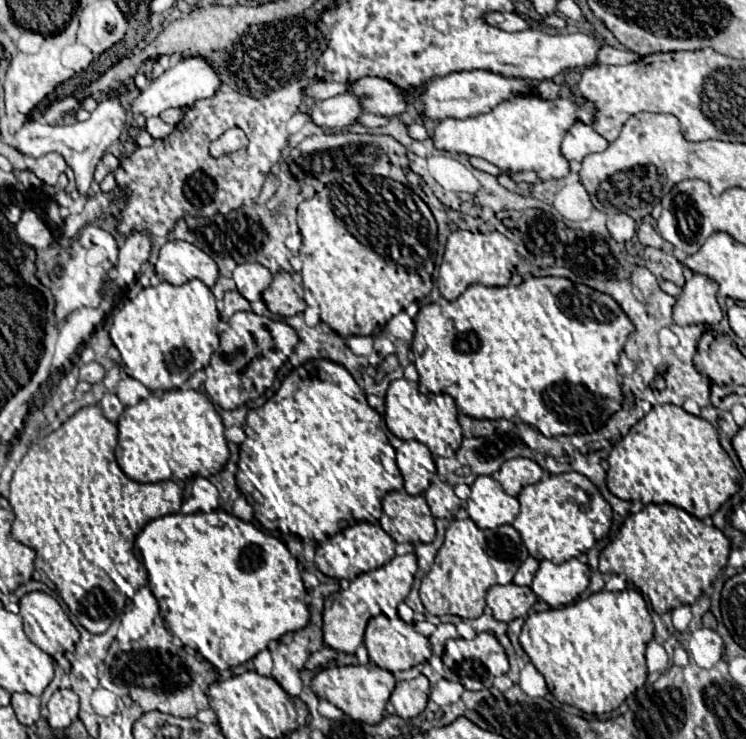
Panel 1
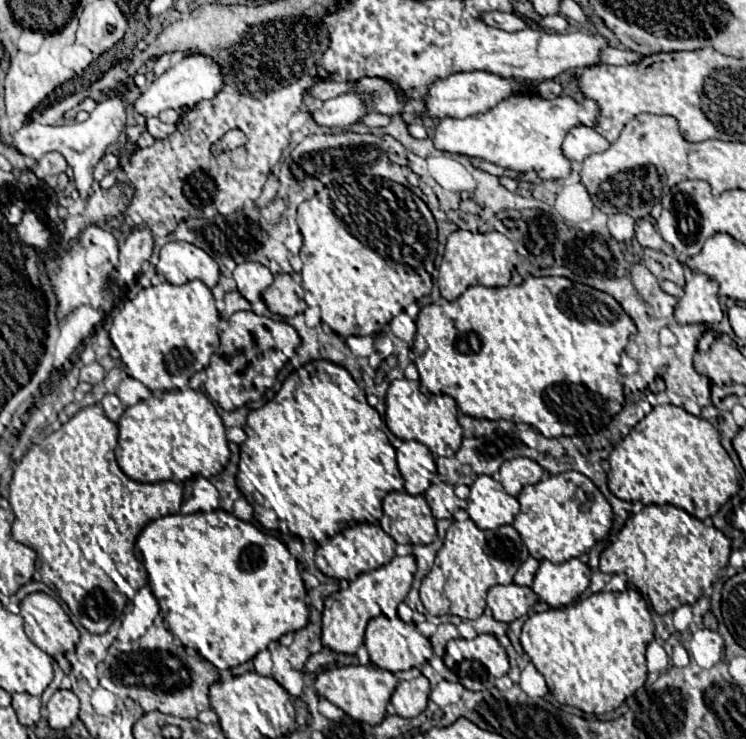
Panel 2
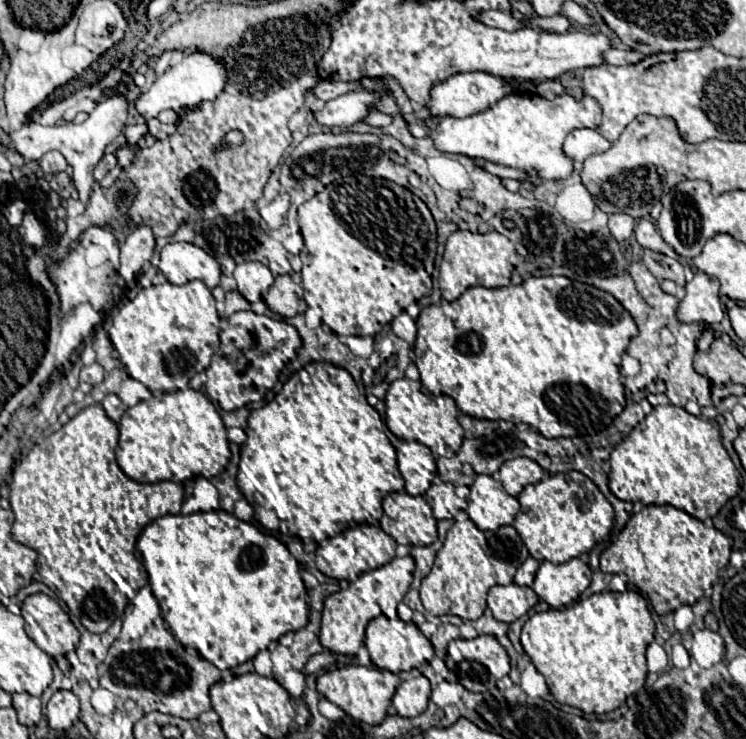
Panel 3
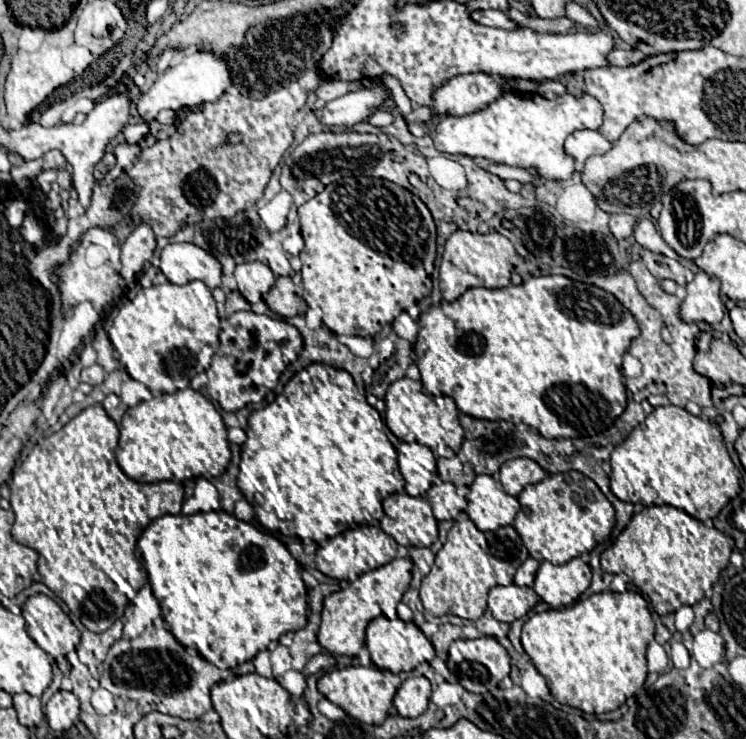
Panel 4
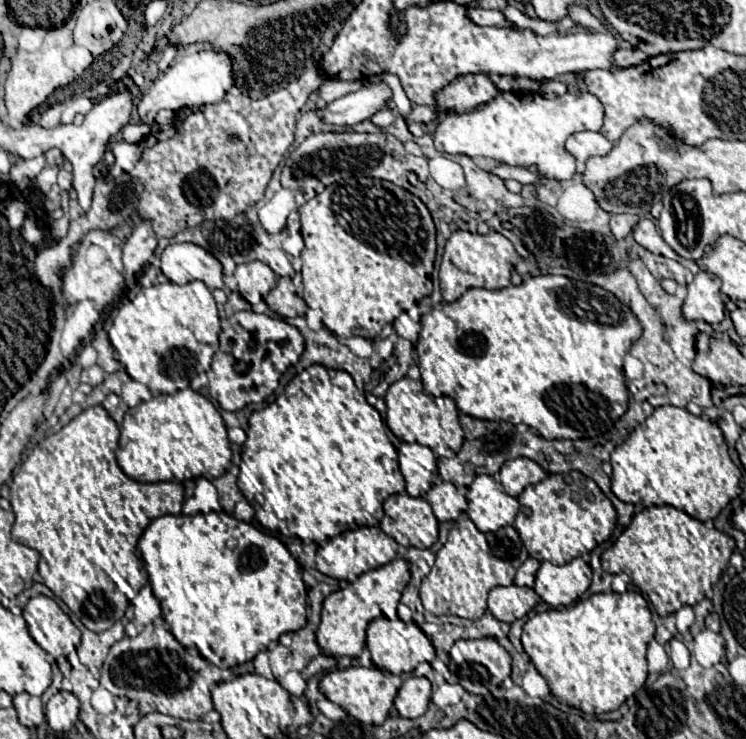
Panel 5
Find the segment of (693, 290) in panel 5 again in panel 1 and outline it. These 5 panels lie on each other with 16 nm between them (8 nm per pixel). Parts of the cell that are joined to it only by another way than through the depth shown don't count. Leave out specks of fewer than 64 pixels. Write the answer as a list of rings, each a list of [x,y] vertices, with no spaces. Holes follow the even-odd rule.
[[[694,274],[684,284],[684,292],[674,306],[674,320],[680,326],[686,324],[718,324],[722,310],[716,300],[716,282],[704,274]]]

